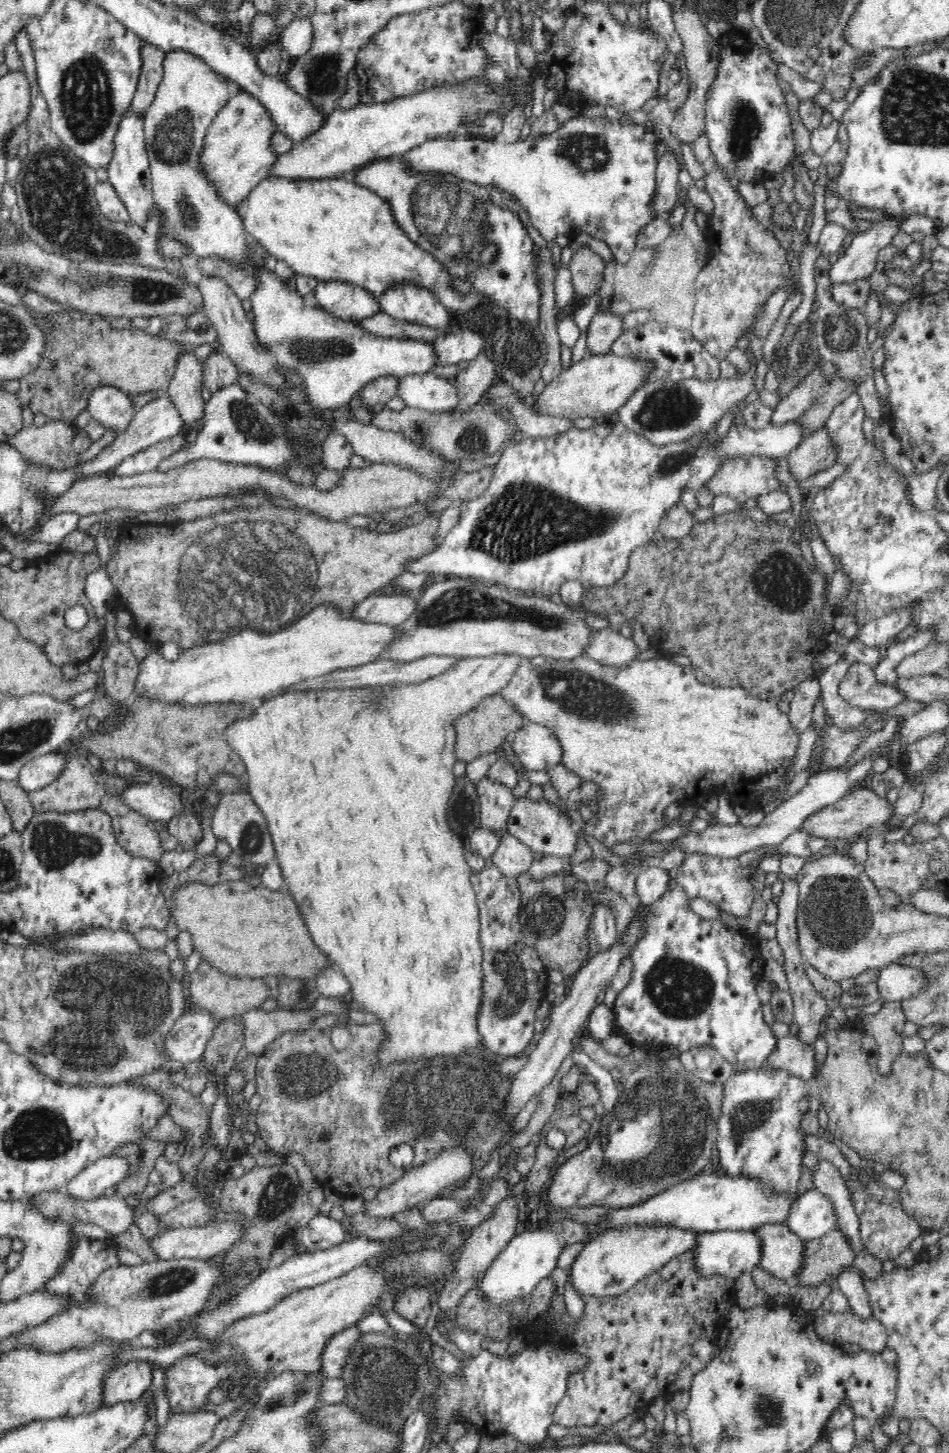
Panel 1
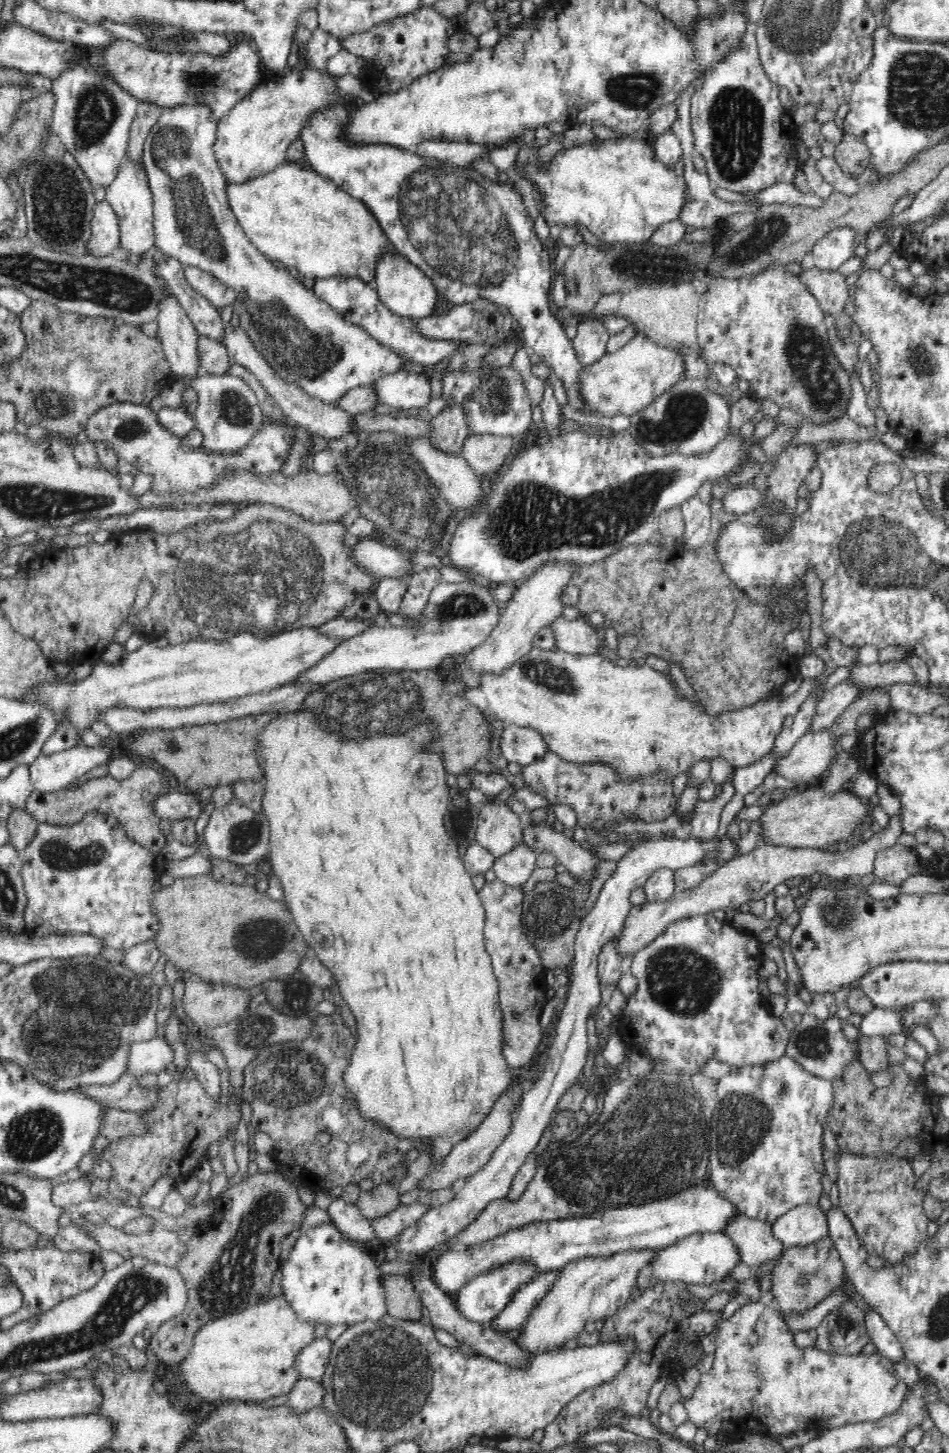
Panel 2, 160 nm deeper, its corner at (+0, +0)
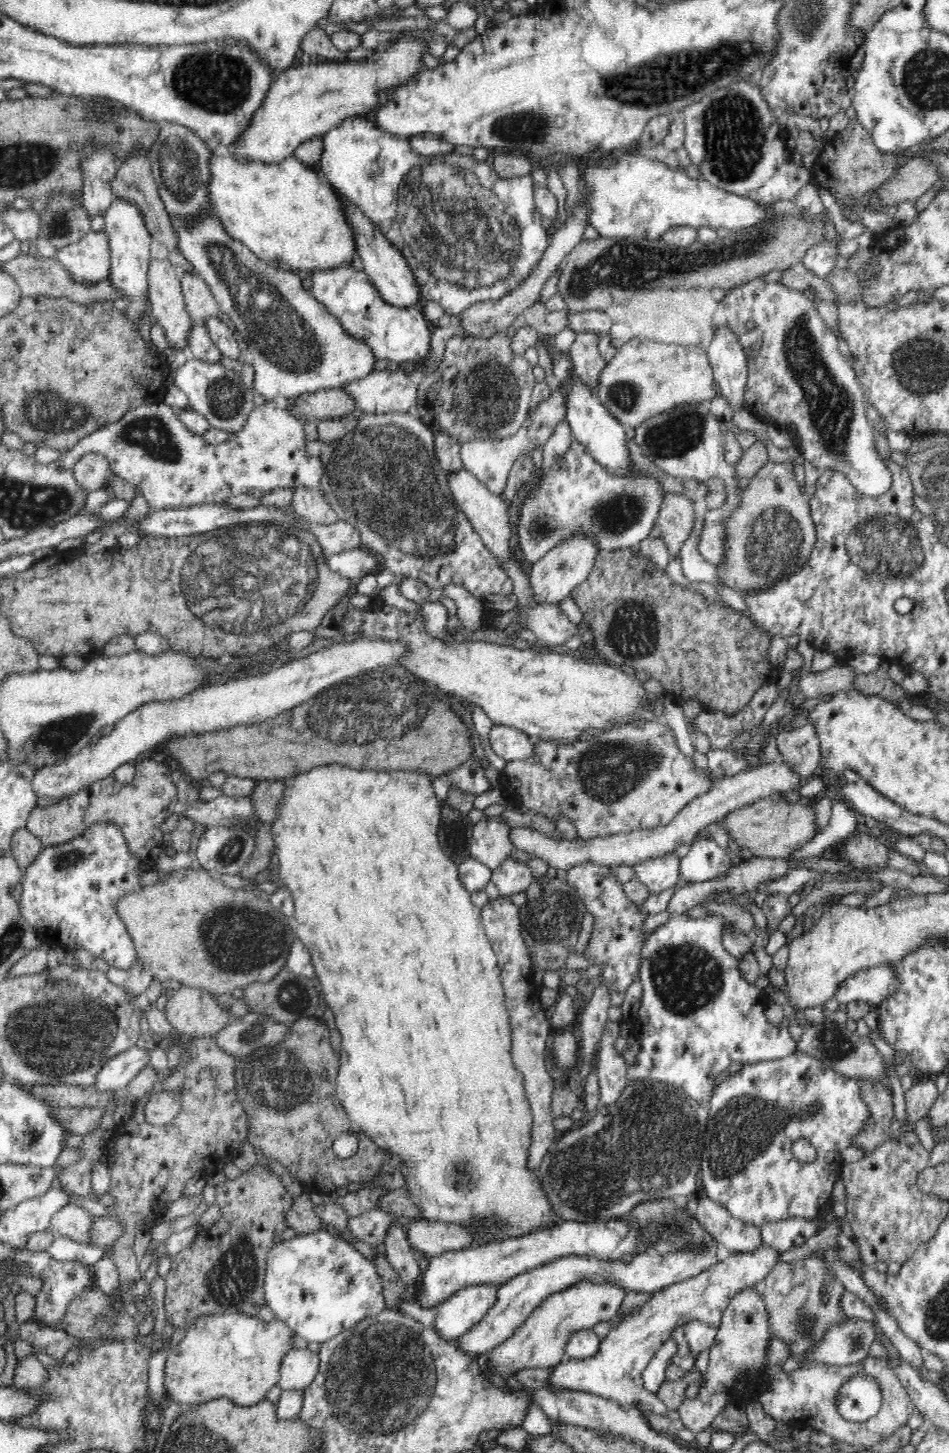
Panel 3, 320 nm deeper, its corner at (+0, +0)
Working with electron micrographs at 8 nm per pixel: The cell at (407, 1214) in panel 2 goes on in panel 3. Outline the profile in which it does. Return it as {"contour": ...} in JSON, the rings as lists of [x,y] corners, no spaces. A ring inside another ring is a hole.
{"contour":[[[376,1208],[350,1217],[347,1220],[346,1230],[349,1230],[350,1234],[358,1240],[382,1248],[392,1223],[397,1223],[397,1218],[393,1214]]]}

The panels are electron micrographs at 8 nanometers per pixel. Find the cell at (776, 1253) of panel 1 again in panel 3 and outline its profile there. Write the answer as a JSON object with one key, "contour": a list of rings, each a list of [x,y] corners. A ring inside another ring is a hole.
{"contour":[[[700,1193],[698,1222],[731,1253],[752,1252],[764,1246],[759,1226],[732,1216],[721,1204]]]}

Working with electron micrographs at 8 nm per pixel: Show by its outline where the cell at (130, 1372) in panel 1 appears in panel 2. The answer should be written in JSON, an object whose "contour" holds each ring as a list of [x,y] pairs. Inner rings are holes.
{"contour":[[[83,1374],[78,1379],[63,1379],[56,1390],[50,1390],[48,1394],[20,1394],[12,1397],[12,1400],[4,1406],[4,1417],[10,1422],[24,1422],[28,1420],[42,1420],[44,1418],[64,1418],[76,1415],[88,1415],[96,1412],[100,1406],[101,1390],[93,1383],[90,1376]]]}

